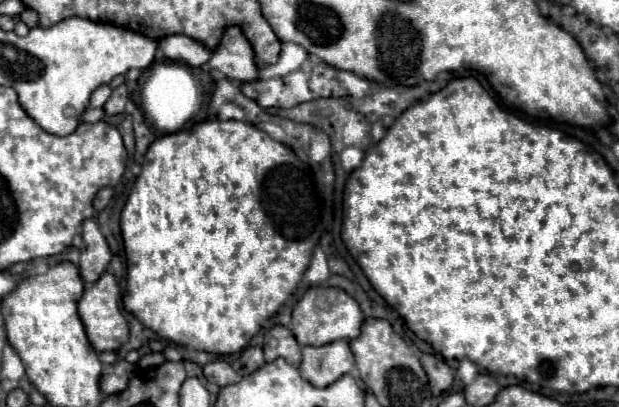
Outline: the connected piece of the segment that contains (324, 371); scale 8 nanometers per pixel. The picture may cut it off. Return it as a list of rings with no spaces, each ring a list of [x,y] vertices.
[[[346,340],[324,346],[304,346],[300,374],[316,388],[326,388],[334,380],[354,370],[354,356]]]

